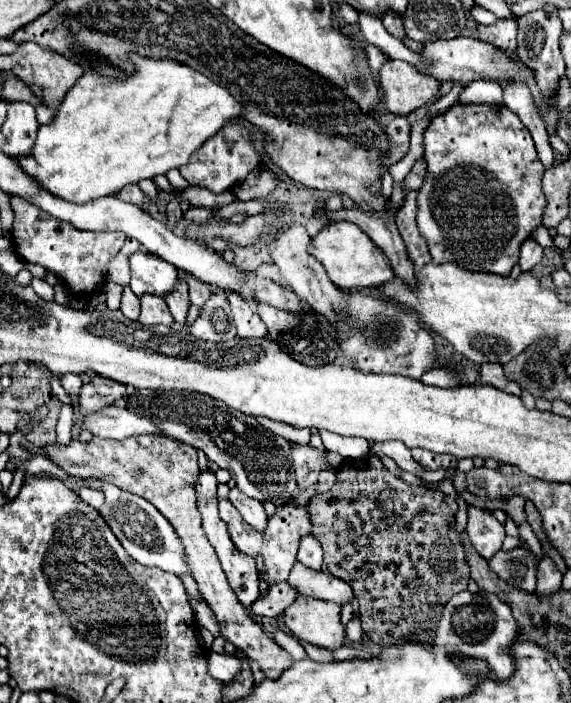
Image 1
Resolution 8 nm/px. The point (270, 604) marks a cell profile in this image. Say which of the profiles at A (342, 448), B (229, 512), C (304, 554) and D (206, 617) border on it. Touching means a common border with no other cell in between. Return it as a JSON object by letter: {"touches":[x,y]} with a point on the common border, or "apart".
{"A":"apart","B":{"touches":[277,583]},"C":"apart","D":"apart"}

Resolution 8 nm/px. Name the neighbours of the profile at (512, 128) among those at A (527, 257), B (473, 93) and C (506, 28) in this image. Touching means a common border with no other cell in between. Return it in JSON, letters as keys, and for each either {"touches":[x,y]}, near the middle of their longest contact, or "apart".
{"A":{"touches":[520,248]},"B":{"touches":[480,103]},"C":"apart"}

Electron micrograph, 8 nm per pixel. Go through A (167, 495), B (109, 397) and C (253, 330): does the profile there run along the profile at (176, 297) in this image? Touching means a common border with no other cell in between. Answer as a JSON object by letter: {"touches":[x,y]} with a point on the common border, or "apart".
{"A":"apart","B":"apart","C":"apart"}

